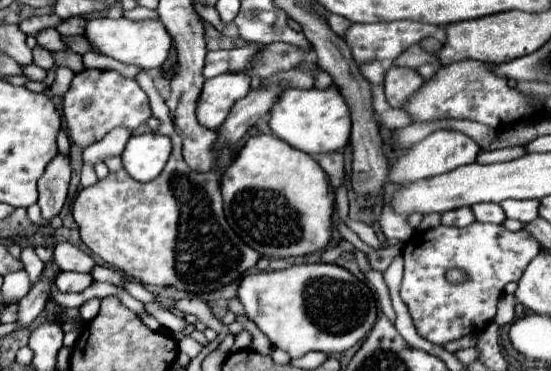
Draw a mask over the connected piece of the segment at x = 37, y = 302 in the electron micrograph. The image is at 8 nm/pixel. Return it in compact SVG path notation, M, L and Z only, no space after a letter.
M49 262L41 274L41 280L31 288L31 292L19 300L19 312L17 312L17 324L19 328L27 328L37 316L39 312L45 308L49 292L51 292L51 278L55 278L59 274L59 268L55 268L53 262Z

